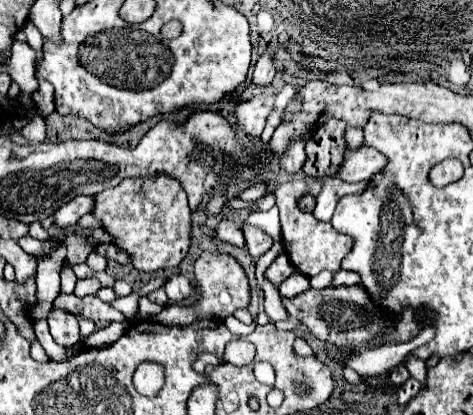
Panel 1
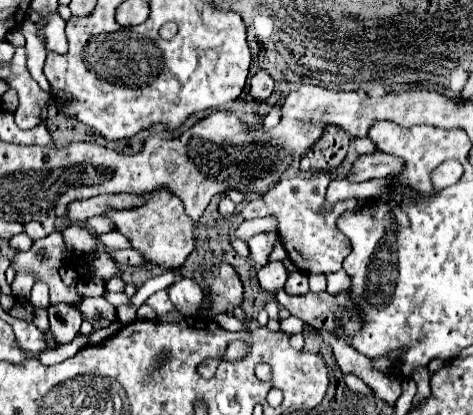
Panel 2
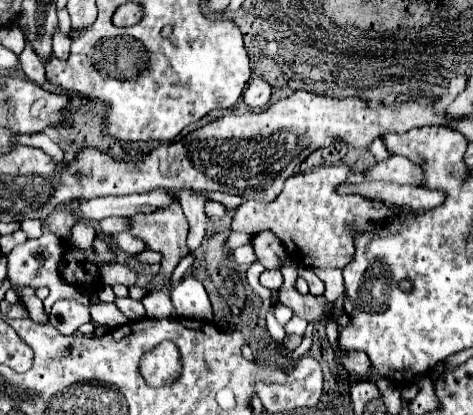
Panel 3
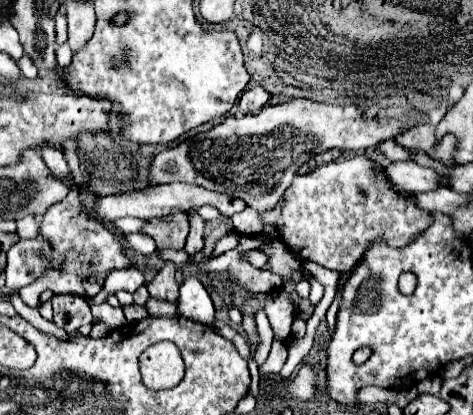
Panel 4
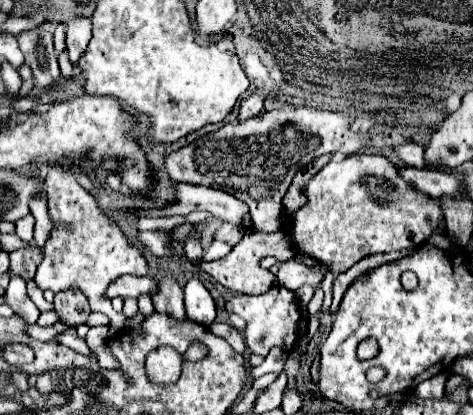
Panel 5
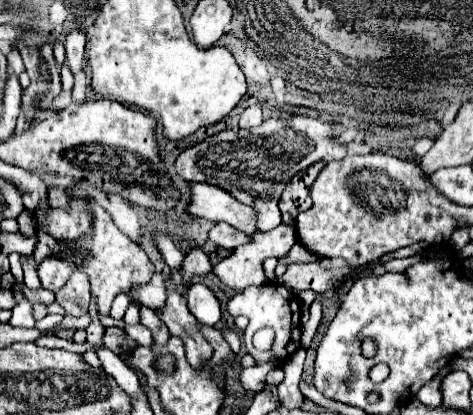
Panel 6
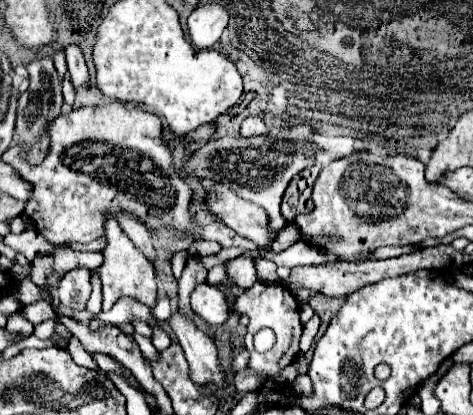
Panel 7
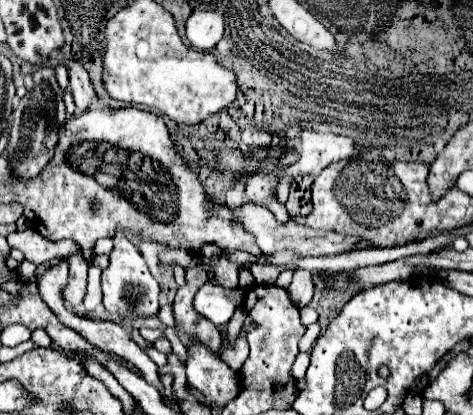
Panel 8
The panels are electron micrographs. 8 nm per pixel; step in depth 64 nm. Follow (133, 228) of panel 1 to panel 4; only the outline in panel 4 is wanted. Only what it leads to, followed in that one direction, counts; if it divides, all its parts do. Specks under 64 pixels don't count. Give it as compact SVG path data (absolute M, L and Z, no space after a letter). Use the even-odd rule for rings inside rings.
M176 212L172 216L148 218L140 230L156 242L156 248L172 248L184 250L184 242L188 236L188 216L184 212ZM168 260L166 266L162 270L158 270L154 280L146 286L150 296L176 302L176 298L178 298L178 284L174 282L174 274L176 274L176 264Z

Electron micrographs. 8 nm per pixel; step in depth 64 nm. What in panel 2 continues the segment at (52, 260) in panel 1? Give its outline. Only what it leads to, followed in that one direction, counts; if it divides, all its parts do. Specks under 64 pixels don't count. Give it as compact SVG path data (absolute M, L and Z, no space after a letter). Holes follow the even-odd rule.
M38 280L32 288L32 296L30 296L30 304L34 310L40 310L40 308L48 308L50 306L50 288L48 284L44 284L42 280Z

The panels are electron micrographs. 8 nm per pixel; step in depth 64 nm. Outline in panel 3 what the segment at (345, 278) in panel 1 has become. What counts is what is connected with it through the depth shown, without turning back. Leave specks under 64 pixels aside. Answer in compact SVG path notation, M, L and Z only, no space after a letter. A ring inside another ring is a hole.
M314 268L314 272L320 276L320 280L326 284L326 300L334 302L338 300L338 296L344 294L344 278L342 278L342 270L320 270Z

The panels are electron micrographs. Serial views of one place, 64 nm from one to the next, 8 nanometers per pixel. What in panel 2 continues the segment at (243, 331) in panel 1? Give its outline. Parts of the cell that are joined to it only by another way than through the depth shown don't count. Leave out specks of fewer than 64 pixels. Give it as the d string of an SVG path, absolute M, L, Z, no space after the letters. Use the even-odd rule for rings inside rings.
M226 313L216 316L215 321L218 322L222 328L231 332L246 331L246 327L241 321Z

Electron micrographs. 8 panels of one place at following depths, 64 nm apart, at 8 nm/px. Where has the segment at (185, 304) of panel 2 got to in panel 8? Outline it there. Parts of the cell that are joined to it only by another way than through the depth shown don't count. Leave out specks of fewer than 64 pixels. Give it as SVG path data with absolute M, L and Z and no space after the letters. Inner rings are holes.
M206 282L194 296L194 308L198 314L208 318L212 324L222 326L228 324L234 310L242 304L244 292L236 290L236 300L226 292L226 288Z

